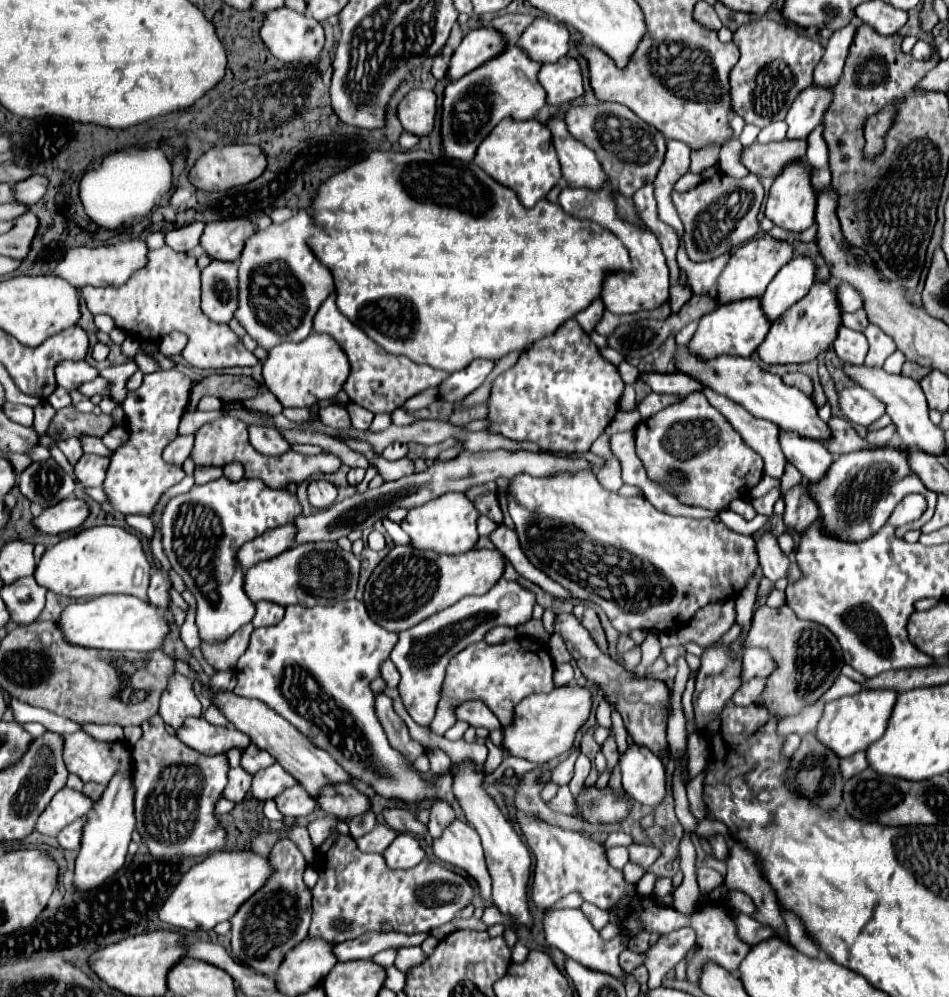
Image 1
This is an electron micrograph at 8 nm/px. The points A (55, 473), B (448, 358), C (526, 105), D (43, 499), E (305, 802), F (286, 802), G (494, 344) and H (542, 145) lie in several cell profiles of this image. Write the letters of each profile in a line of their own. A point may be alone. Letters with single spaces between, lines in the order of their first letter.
A D
B G
C
E F
H

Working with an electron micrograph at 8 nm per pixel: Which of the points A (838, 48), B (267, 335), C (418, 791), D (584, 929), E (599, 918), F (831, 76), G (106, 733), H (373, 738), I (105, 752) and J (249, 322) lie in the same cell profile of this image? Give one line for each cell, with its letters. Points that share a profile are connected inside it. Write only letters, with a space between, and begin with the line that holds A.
A F
B J
C H
D
E
G
I

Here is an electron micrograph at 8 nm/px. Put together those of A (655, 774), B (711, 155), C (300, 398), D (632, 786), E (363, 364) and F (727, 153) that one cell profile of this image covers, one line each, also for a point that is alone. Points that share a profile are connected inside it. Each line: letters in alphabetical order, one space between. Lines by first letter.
A D
B
C
E
F

